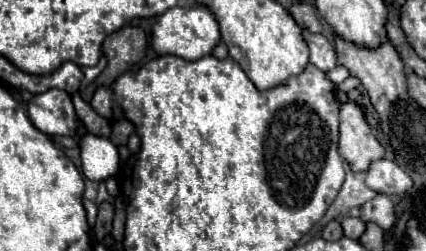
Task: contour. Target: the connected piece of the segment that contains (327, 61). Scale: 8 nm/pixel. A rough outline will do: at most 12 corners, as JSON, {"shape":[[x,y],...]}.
{"shape":[[303,31],[311,63],[321,71],[337,67],[329,39]]}

